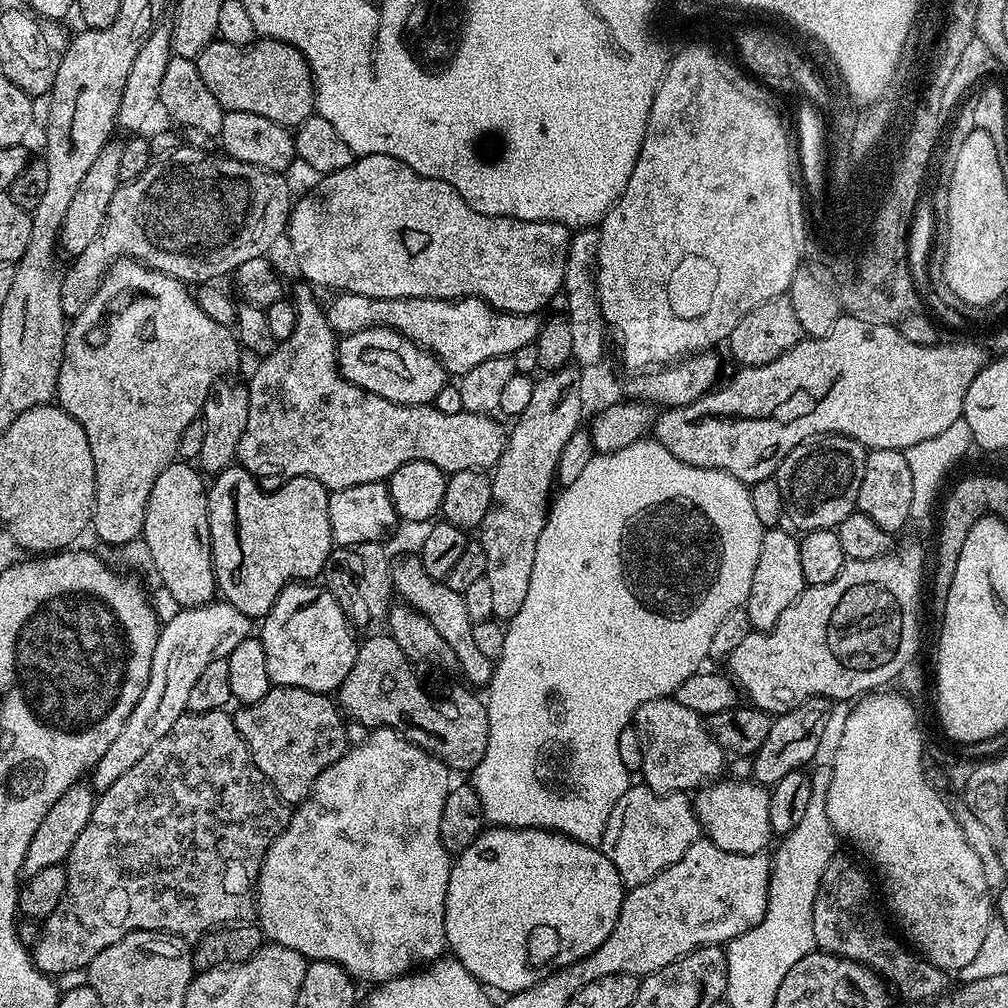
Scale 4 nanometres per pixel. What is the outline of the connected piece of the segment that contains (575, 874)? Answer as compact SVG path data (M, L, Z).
M488 826L474 838L474 842L470 842L466 850L459 852L453 859L450 882L446 886L444 942L447 951L455 956L458 962L462 962L462 966L466 966L468 973L481 984L489 989L497 988L498 991L504 992L503 994L521 992L540 983L558 969L570 966L586 958L594 950L598 950L598 946L602 946L602 942L610 938L610 930L614 930L614 922L618 922L618 914L622 910L625 895L626 885L622 882L618 870L614 870L614 862L610 862L610 858L606 858L606 854L599 847L578 843L560 833L549 832L547 829Z

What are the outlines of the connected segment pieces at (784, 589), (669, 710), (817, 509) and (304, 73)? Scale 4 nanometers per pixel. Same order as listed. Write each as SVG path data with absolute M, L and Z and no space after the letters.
M784 526L767 529L764 533L762 550L758 550L758 566L754 566L754 582L750 582L750 594L746 605L753 629L772 628L774 622L778 622L782 610L793 604L805 590L800 540L791 534L793 535Z
M675 698L642 702L634 717L634 727L638 742L642 742L643 783L655 792L699 790L721 779L726 768L724 749L718 746L702 717L694 710L686 710Z
M818 436L807 440L805 444L794 446L794 450L790 450L786 458L782 458L774 477L778 482L778 490L782 490L787 523L793 529L800 528L801 533L823 528L836 530L848 515L857 511L856 499L858 498L858 486L862 486L865 455L864 445L851 440L848 436Z
M217 38L196 56L195 62L206 90L229 112L258 114L289 130L316 112L316 81L308 64L298 49L280 40L257 38L250 44L234 46Z

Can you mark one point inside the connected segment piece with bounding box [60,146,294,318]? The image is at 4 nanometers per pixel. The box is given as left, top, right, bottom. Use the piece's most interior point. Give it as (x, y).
(194, 215)

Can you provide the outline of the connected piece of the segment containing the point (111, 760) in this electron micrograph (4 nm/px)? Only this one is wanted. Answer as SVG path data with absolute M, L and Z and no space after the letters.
M227 602L180 608L168 621L163 621L142 698L138 698L138 704L130 710L130 718L126 718L126 726L122 726L122 734L110 742L110 750L102 754L90 773L91 787L97 793L114 786L114 782L118 782L118 778L122 778L122 774L126 774L126 770L130 770L130 766L134 766L134 762L138 762L138 758L142 758L142 754L146 754L146 750L150 750L150 746L154 746L154 742L158 742L158 738L162 738L162 734L166 734L166 730L170 730L170 726L188 712L190 690L194 682L198 682L202 670L206 670L210 662L227 660L230 650L234 650L234 646L253 631L252 624L246 614Z

